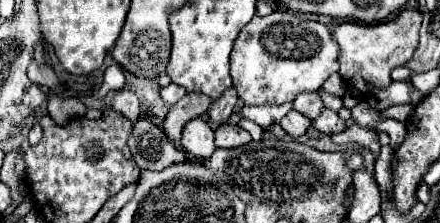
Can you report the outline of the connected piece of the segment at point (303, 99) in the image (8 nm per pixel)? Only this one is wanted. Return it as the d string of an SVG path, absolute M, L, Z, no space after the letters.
M301 93L293 101L293 109L299 111L301 115L307 115L309 119L315 119L319 115L319 111L323 109L323 103L317 93Z

